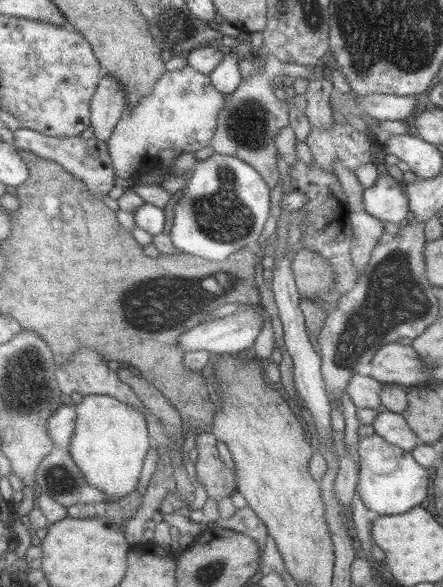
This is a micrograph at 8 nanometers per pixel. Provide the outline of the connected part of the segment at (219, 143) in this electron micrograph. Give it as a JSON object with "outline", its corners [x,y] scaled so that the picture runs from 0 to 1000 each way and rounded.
{"outline":[[[634,102],[619,109],[585,109],[585,119],[562,135],[549,135],[540,148],[510,165],[508,184],[494,191],[490,221],[472,250],[483,261],[530,266],[571,284],[609,322],[634,310],[634,298],[625,284],[628,256],[621,250],[621,233],[634,220],[652,215],[652,179],[625,169],[616,150],[616,131],[637,128],[664,136],[684,131],[700,140],[720,129],[713,114],[686,112],[673,107],[648,107]]]}

